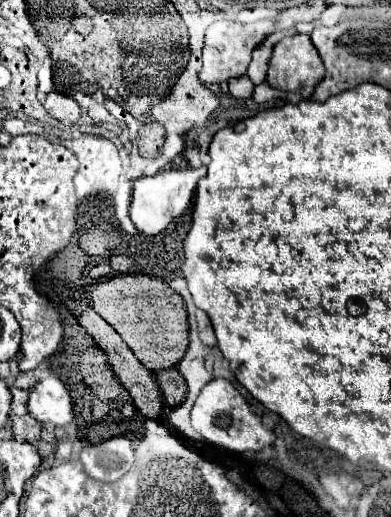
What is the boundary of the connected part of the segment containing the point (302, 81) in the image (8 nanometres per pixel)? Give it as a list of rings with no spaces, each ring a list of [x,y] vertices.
[[[307,34],[287,36],[279,44],[275,44],[273,56],[269,60],[269,70],[267,70],[267,82],[271,88],[283,90],[283,92],[297,90],[303,94],[303,98],[309,98],[315,86],[323,80],[323,76],[325,76],[325,66]]]

